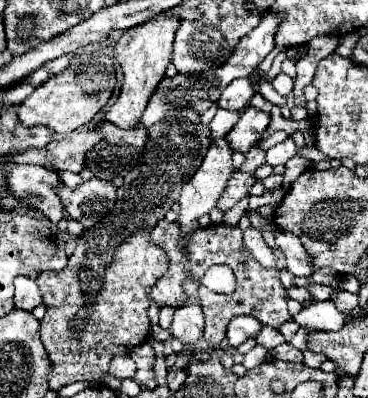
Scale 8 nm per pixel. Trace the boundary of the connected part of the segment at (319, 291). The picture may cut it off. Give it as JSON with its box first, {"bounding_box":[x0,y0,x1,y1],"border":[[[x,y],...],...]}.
{"bounding_box":[308,285,340,301],"border":[[[312,285],[308,291],[316,301],[324,301],[324,299],[330,299],[338,289],[340,287],[332,287],[332,285]]]}

